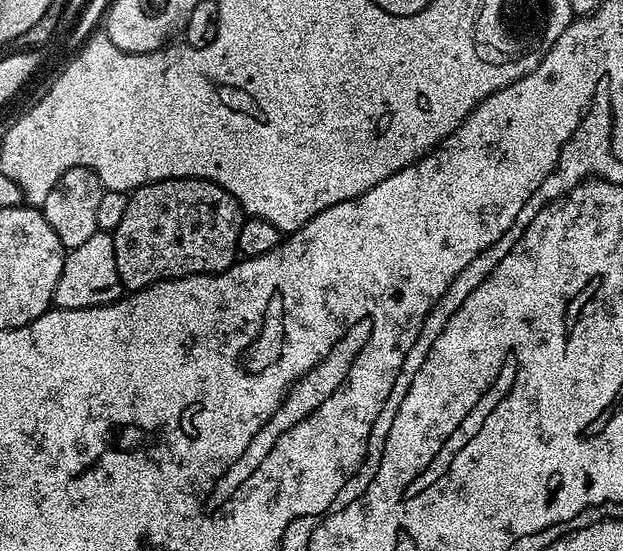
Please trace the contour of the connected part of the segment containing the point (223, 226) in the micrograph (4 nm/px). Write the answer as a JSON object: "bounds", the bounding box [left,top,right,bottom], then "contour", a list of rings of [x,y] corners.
{"bounds":[112,180,245,290],"contour":[[[163,180],[135,188],[129,195],[122,222],[118,222],[112,233],[114,262],[118,262],[121,285],[135,290],[163,280],[224,272],[238,259],[238,230],[242,230],[245,218],[240,203],[225,188],[209,180]]]}

